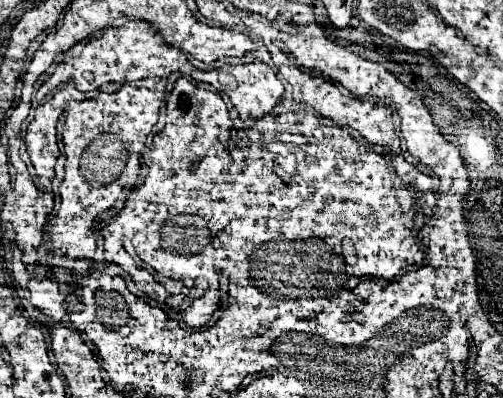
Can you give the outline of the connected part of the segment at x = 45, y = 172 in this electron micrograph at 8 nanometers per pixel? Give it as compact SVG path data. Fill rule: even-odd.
M57 91L48 102L39 104L24 136L26 150L40 183L51 191L54 166L60 156L57 143L57 121L66 107L63 91Z

